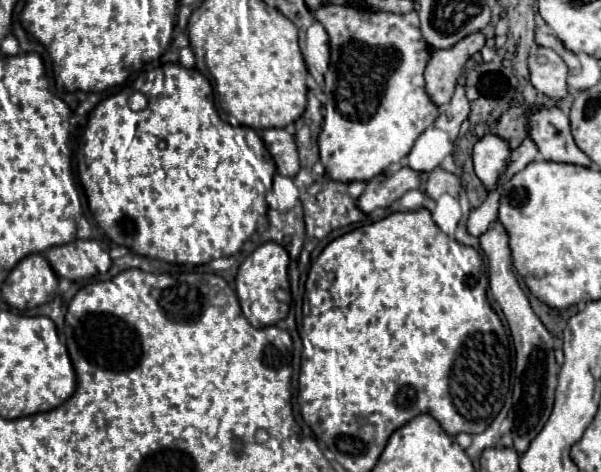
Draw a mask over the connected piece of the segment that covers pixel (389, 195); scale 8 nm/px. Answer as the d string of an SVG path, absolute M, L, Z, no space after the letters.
M399 167L397 171L385 171L369 181L365 193L357 199L363 213L371 213L377 207L387 207L401 199L409 189L419 189L423 175L409 167Z

